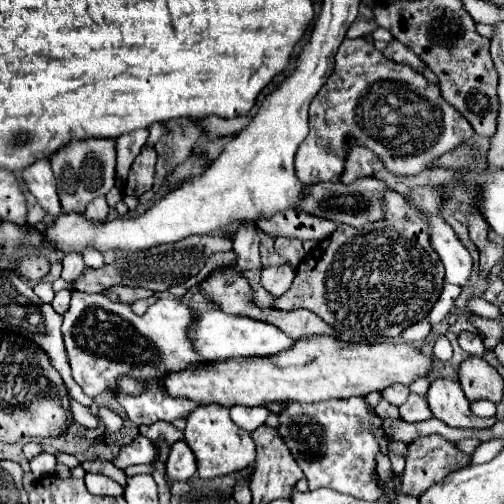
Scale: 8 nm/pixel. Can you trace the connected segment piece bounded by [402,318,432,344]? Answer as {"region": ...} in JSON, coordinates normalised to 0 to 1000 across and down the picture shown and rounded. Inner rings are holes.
{"region":[[[841,631],[841,635],[833,635],[833,643],[817,643],[817,651],[806,651],[802,659],[798,659],[798,675],[802,679],[813,679],[813,683],[821,683],[821,679],[837,679],[849,663],[853,663],[853,639],[849,639],[849,631]]]}

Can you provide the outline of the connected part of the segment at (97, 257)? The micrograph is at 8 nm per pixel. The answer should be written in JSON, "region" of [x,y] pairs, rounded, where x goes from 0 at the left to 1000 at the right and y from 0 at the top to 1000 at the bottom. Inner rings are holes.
{"region":[[[167,492],[163,496],[163,512],[167,512],[167,524],[179,532],[198,532],[198,524],[206,524],[206,512],[202,512],[202,504],[194,500],[194,496],[187,496],[187,492]]]}

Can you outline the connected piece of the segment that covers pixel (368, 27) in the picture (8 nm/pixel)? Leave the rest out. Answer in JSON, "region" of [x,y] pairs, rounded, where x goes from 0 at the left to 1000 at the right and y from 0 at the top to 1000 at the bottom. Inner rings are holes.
{"region":[[[702,40],[698,44],[698,52],[690,56],[690,75],[710,75],[710,71],[726,71],[726,67],[734,67],[734,63],[742,63],[746,60],[746,44],[734,44],[734,40]]]}

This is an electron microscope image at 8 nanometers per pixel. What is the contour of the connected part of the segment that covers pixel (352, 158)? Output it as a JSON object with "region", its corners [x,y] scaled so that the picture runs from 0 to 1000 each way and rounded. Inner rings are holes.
{"region":[[[698,290],[690,298],[687,310],[687,325],[683,325],[683,341],[679,341],[679,361],[683,365],[698,365],[702,357],[718,353],[718,349],[738,349],[746,337],[758,337],[762,325],[742,310],[738,298],[730,294],[714,294],[714,290]]]}

